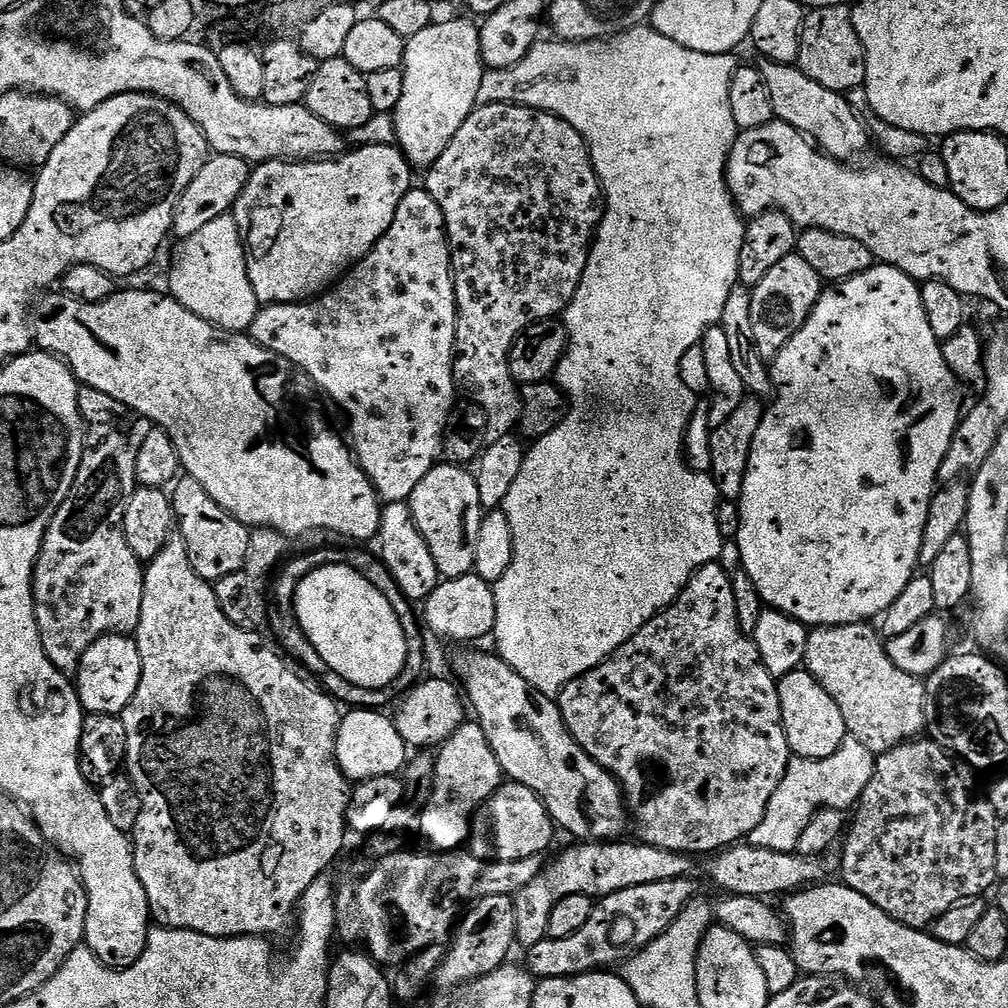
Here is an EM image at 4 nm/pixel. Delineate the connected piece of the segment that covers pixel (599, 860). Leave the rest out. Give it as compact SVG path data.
M580 842L577 848L568 848L556 861L549 863L540 876L530 882L514 899L516 902L516 939L521 949L538 946L538 942L548 939L550 913L562 898L570 894L582 894L599 898L609 896L630 886L642 886L650 882L677 880L691 873L691 855L655 848L643 842Z

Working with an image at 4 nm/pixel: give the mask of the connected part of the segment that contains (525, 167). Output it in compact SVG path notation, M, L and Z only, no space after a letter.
M481 104L462 122L462 130L454 134L450 146L442 150L442 158L427 169L428 184L426 191L442 206L442 214L448 231L448 245L452 247L452 271L456 277L456 355L452 362L452 373L457 389L468 396L480 396L479 403L488 411L486 436L489 441L506 438L517 431L520 423L522 405L520 388L513 375L510 374L509 354L513 344L527 328L539 324L542 320L559 317L574 298L578 286L582 282L582 274L586 270L586 262L592 253L592 244L596 241L596 231L604 217L604 189L592 165L592 155L588 152L588 144L562 118L537 108L527 108L517 104Z

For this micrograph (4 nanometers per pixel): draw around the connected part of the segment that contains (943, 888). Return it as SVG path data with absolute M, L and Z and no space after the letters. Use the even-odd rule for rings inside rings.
M931 738L907 740L905 744L894 746L894 750L879 753L874 766L874 778L870 778L870 786L866 786L860 803L856 805L854 815L850 820L850 827L842 840L844 848L842 847L839 875L842 877L843 883L847 884L849 888L858 890L858 894L862 894L862 898L870 898L870 902L874 902L874 906L878 906L878 910L882 910L887 916L897 920L899 924L921 930L931 929L936 920L942 918L942 914L946 914L946 910L950 910L955 904L983 897L985 895L983 892L992 883L995 885L998 880L994 866L994 842L996 841L998 817L994 814L987 795L982 788L976 785L976 776L977 773L970 765L953 756L951 752L946 751L941 744L937 744Z

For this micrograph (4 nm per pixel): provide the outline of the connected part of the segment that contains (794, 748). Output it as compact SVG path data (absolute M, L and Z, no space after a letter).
M797 670L779 677L776 685L780 695L780 705L782 706L782 722L786 730L788 747L792 756L801 756L802 758L830 758L842 746L844 739L849 736L848 727L842 718L842 710L838 710L838 702L826 694L826 690L807 670Z

